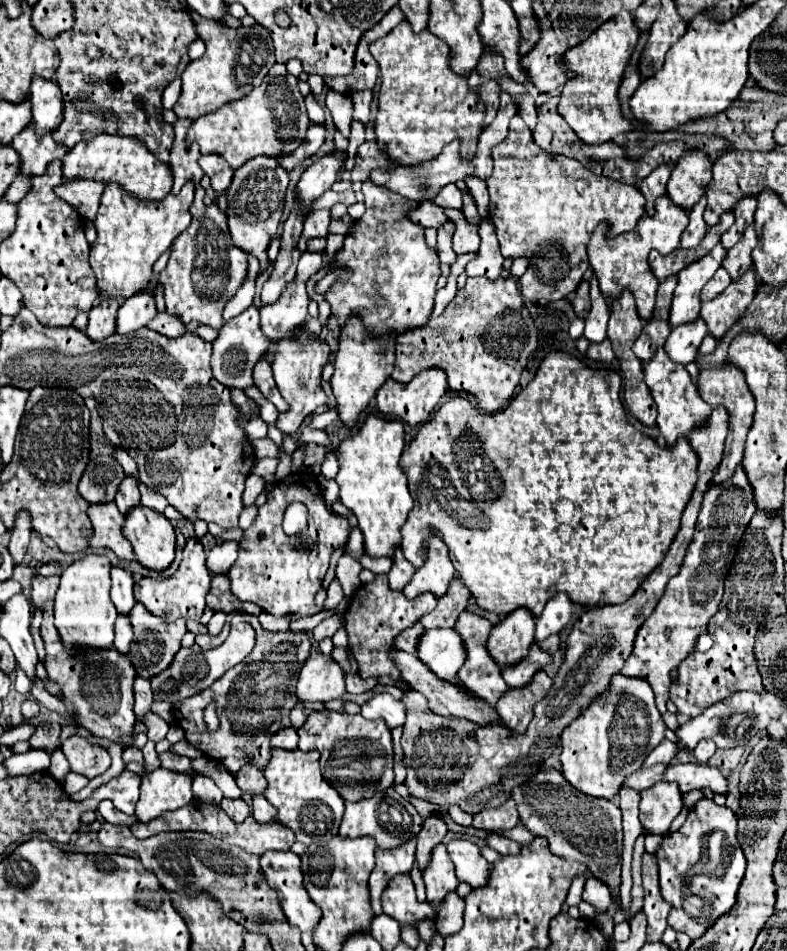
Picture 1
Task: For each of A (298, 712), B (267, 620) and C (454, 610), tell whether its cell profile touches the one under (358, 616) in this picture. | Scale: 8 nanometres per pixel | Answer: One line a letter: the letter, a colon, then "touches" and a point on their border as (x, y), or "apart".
A: apart
B: apart
C: touches (431, 611)

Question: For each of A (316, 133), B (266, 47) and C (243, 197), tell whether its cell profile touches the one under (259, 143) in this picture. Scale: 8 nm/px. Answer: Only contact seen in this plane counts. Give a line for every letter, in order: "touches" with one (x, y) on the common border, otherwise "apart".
A: touches (305, 137)
B: touches (236, 100)
C: touches (254, 158)

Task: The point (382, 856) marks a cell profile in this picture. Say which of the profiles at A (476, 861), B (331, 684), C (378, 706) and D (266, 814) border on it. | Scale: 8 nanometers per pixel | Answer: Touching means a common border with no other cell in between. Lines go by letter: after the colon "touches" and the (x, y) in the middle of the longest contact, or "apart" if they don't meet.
A: apart
B: apart
C: apart
D: apart

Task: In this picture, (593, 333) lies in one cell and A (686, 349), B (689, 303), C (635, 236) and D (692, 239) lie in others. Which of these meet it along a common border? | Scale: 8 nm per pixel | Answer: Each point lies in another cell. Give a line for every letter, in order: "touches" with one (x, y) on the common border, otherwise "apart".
A: apart
B: apart
C: touches (599, 289)
D: apart

